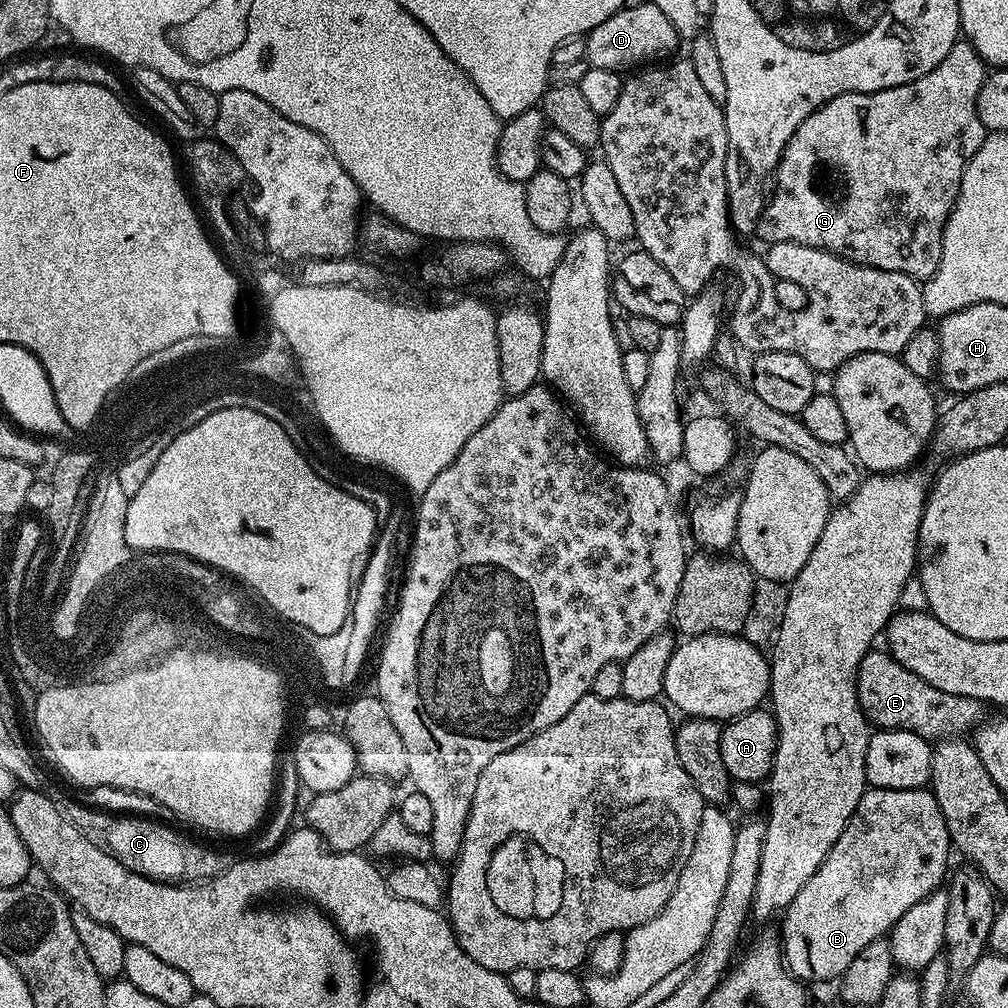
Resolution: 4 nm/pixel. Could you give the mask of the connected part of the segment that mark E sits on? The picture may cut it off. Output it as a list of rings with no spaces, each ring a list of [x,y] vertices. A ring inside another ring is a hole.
[[[869,650],[864,655],[856,675],[858,702],[860,703],[860,709],[864,711],[864,717],[867,718],[869,725],[875,726],[880,730],[886,728],[906,730],[907,732],[918,734],[923,740],[939,742],[963,737],[965,734],[971,733],[985,719],[986,713],[984,712],[986,712],[986,708],[980,701],[969,696],[946,694],[946,690],[938,690],[938,686],[930,686],[930,682],[918,678],[918,674],[906,670],[906,666],[899,664],[887,651],[876,651]]]

